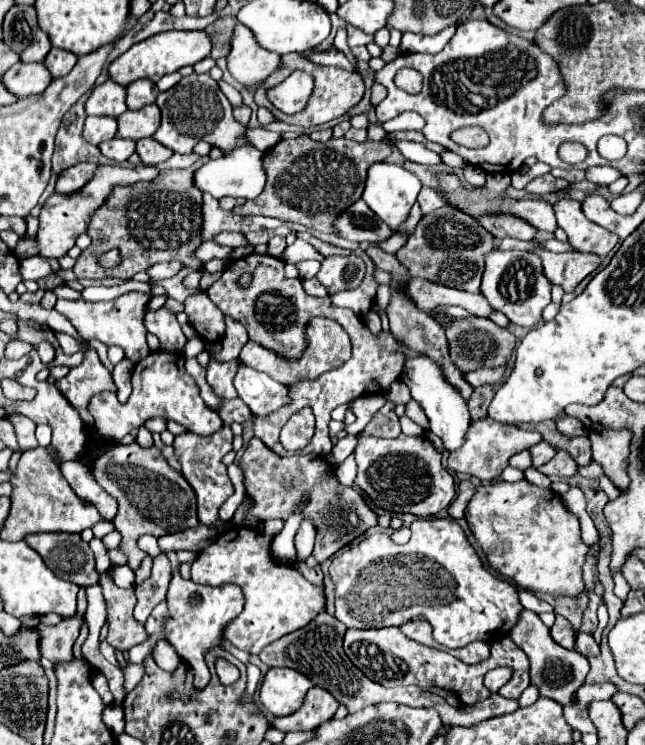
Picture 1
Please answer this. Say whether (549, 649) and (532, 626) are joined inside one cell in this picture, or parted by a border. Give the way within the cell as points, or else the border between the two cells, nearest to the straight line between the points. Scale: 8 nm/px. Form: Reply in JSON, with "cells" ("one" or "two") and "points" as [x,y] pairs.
{"cells":"one","points":[[539,636]]}

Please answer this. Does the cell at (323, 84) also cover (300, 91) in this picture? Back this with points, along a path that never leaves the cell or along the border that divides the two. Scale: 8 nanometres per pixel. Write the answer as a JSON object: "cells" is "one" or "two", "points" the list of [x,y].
{"cells":"two","points":[[283,113],[286,115],[301,113],[310,100],[314,86],[312,75],[302,70],[295,70],[287,78]]}

